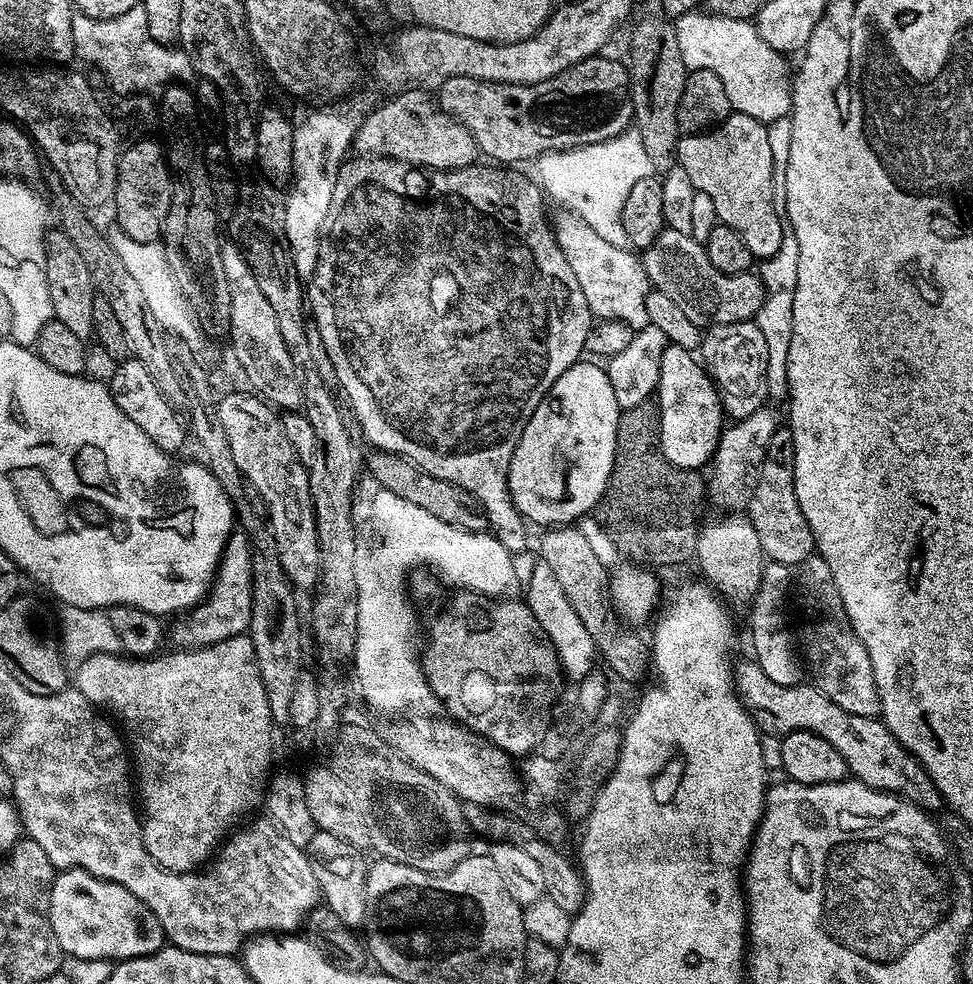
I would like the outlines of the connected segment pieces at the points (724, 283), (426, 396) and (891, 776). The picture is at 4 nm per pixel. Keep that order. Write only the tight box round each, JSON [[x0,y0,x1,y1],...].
[[642,228,764,330],[306,155,570,552],[734,658,945,814]]

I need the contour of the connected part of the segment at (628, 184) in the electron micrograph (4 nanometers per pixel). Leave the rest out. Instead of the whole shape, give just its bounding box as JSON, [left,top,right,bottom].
[534,130,654,234]

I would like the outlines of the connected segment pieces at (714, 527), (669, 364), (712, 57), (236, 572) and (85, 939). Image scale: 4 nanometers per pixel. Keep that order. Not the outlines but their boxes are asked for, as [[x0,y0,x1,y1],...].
[[695,514,766,609],[658,343,726,469],[675,10,792,126],[170,530,252,650],[50,868,165,962]]

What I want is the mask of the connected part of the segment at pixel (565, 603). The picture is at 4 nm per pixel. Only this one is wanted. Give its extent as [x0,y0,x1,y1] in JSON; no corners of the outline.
[526,562,597,681]

